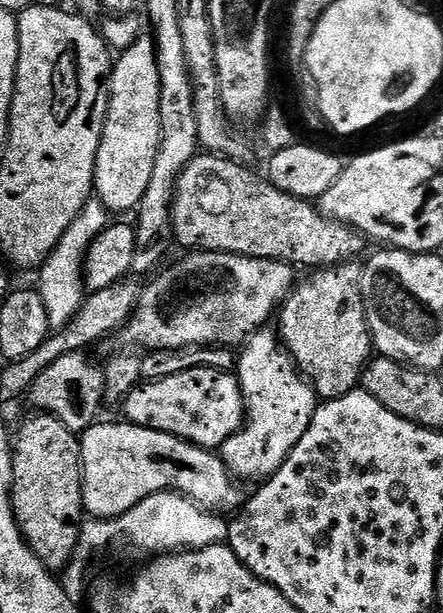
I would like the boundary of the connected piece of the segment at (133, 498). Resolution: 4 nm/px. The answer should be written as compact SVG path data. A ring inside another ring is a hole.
M97 421L79 436L80 462L84 477L84 502L87 514L92 519L117 519L130 509L134 509L134 505L138 505L146 497L163 491L175 491L185 495L187 499L200 504L205 511L213 513L229 513L228 511L232 510L235 512L241 506L242 495L240 499L240 491L236 488L237 480L228 474L219 454L213 453L209 448L188 443L170 433L162 433L149 427L139 427L127 421L119 422Z

